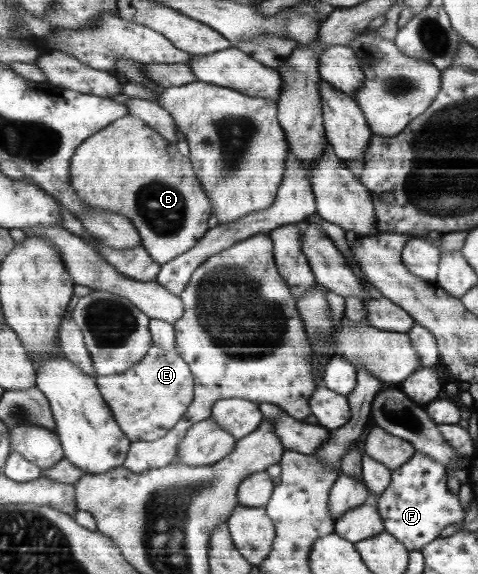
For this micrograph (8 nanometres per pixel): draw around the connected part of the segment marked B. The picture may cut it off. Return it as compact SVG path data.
M131 113L95 135L88 137L89 141L85 141L85 145L81 144L71 159L71 184L75 186L76 193L95 209L131 218L140 232L142 245L159 265L167 264L195 247L207 235L207 219L211 217L212 202L200 184L196 171L191 169L192 161L187 156L179 155L177 143L169 141L145 123L144 119Z

